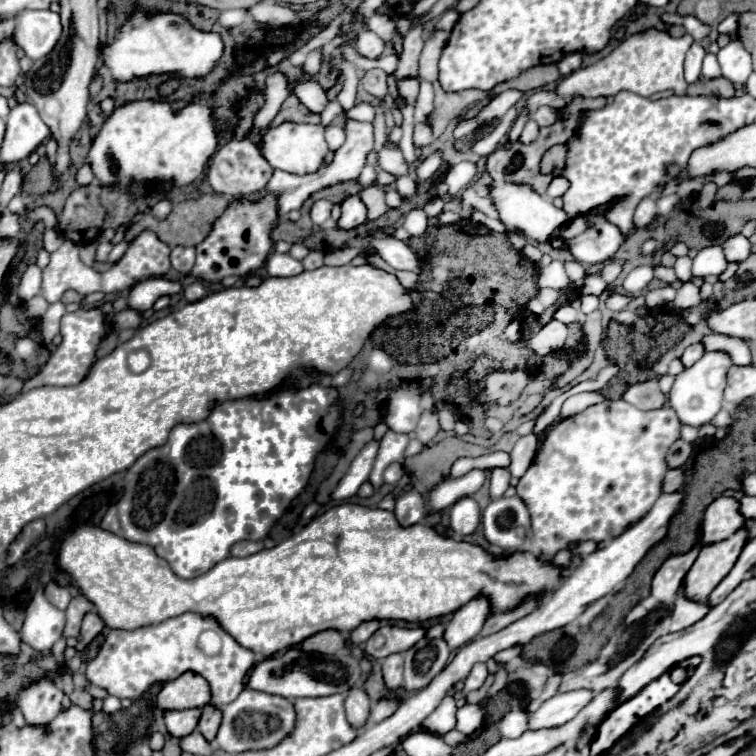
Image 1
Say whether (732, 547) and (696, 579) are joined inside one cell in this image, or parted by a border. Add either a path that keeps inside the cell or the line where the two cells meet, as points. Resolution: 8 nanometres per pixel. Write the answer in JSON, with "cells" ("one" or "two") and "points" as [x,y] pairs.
{"cells":"one","points":[[709,562]]}

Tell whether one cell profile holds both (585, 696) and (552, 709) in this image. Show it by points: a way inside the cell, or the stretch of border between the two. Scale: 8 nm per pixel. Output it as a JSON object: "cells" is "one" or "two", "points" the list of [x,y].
{"cells":"one","points":[[568,702]]}

